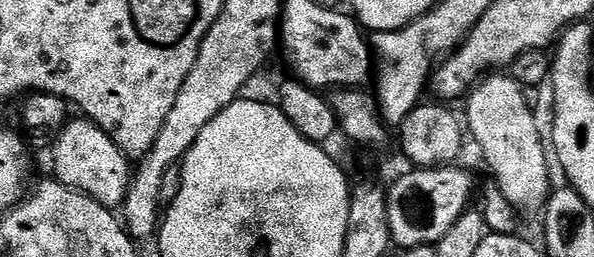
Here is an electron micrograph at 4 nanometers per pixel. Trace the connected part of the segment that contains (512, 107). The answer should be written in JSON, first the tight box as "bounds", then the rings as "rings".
{"bounds":[464,75,552,215],"rings":[[[509,75],[487,76],[479,81],[465,98],[464,125],[469,136],[470,133],[474,136],[474,141],[478,144],[478,149],[482,152],[482,157],[486,160],[491,175],[494,176],[493,184],[504,195],[504,199],[508,199],[508,203],[512,203],[514,208],[523,214],[535,213],[535,215],[538,215],[545,210],[546,201],[552,192],[552,184],[550,185],[552,161],[548,156],[547,142],[546,145],[542,142],[542,133],[538,130],[538,121],[534,118],[529,103],[526,102],[526,96],[528,96],[527,90],[519,85],[513,77]]]}

